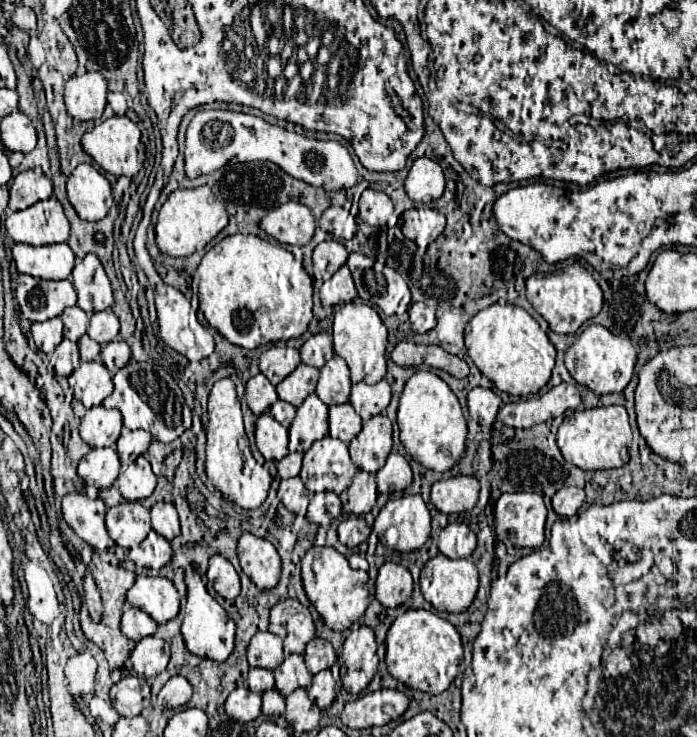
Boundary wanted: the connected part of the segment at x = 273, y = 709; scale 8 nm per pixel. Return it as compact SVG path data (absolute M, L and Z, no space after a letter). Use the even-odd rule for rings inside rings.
M275 688L263 694L263 714L279 716L285 712L285 696L281 696Z

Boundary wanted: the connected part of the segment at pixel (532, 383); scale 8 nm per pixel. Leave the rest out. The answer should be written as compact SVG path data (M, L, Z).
M491 304L477 312L465 327L465 346L481 374L511 396L537 394L549 382L555 366L555 348L547 334L523 308L513 304Z

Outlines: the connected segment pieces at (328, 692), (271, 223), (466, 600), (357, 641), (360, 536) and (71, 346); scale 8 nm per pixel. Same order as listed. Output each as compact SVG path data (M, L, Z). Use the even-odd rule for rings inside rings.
M323 670L321 674L315 674L313 684L307 688L307 692L309 692L309 698L321 710L327 710L335 700L335 680L331 676L331 670Z
M287 202L263 218L263 230L281 244L305 246L315 232L315 218L305 204Z
M437 554L421 570L419 584L425 600L431 602L435 610L459 614L459 612L465 612L471 606L479 588L479 575L475 564L469 558L451 560L443 554Z
M365 624L353 628L343 644L343 652L339 660L345 666L343 668L345 674L341 674L343 688L351 696L357 696L373 680L379 666L377 642L373 630Z
M359 516L359 518L347 518L347 520L343 520L339 524L337 532L339 532L339 542L349 546L349 548L353 548L353 546L359 546L361 542L365 542L371 530L369 530L367 522Z
M63 338L63 342L55 348L53 352L53 358L51 358L51 364L53 364L53 370L55 374L63 374L63 376L69 376L77 366L79 366L79 348L75 342ZM67 368L67 370L65 370ZM71 368L71 372L69 372Z

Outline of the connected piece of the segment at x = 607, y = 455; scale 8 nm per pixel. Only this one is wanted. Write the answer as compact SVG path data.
M623 406L589 408L581 412L575 410L571 416L565 416L563 424L559 426L557 446L567 462L579 466L585 472L623 466L623 454L631 446L631 426L627 410Z

